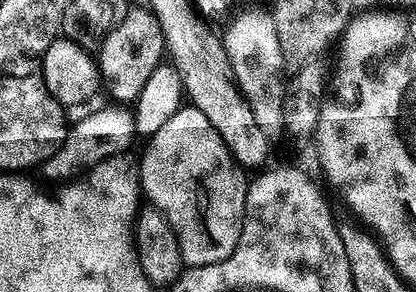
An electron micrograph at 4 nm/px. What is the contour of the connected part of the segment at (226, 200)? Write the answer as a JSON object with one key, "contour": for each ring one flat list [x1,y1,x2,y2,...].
{"contour":[[181,106,145,144,144,157,138,160,140,191,174,230,185,265,201,268,222,262,242,234,250,183,245,169,232,159,206,114,191,106]]}

